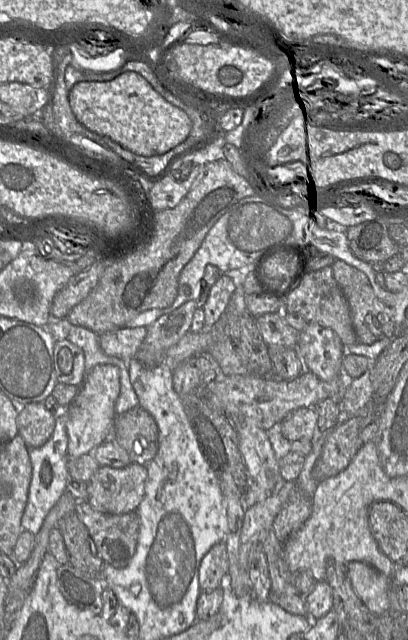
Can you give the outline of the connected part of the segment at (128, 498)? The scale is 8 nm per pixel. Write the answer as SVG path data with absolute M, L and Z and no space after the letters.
M146 466L100 467L88 482L88 503L106 514L135 512L145 492Z

